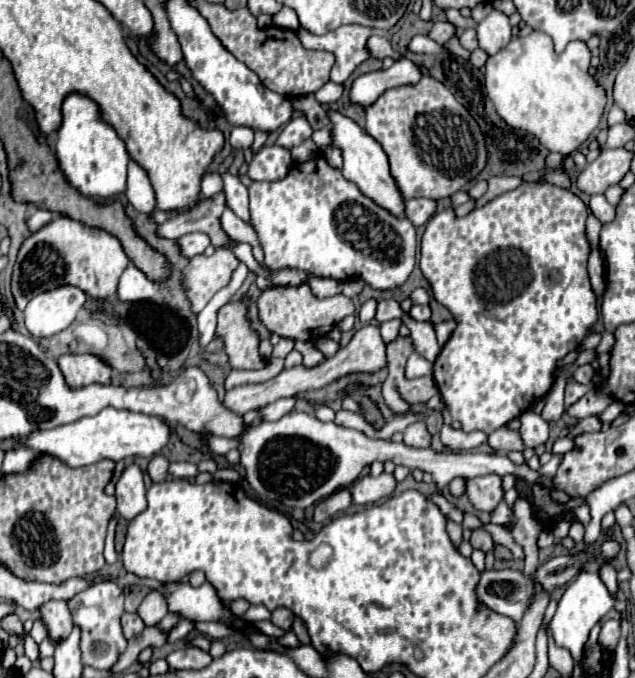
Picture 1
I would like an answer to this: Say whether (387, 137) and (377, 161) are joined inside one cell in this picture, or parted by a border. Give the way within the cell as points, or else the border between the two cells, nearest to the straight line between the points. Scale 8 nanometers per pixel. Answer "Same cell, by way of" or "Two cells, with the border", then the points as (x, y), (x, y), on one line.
Two cells, with the border (364, 128), (370, 137), (373, 137), (380, 143), (384, 153), (388, 156), (393, 182), (396, 182), (397, 190), (400, 191), (401, 198), (405, 200)

